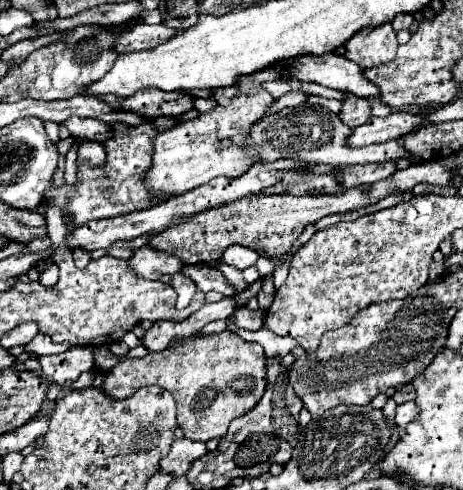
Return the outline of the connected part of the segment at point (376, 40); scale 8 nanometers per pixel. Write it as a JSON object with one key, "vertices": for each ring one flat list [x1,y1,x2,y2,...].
{"vertices":[[379,26,379,28,365,28,353,36,353,40,347,42,345,56,357,66,373,68,377,64,391,62,397,52,397,38,393,26]]}

